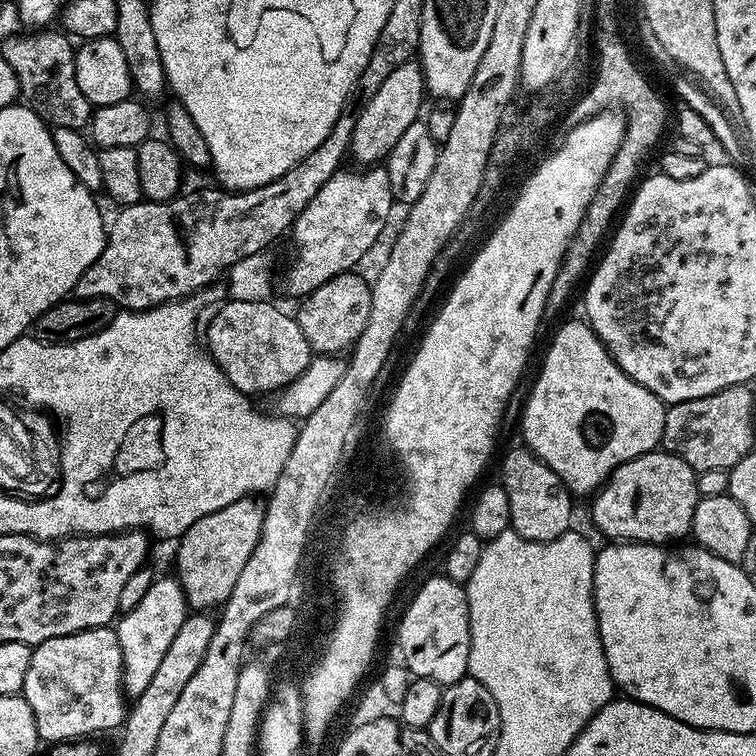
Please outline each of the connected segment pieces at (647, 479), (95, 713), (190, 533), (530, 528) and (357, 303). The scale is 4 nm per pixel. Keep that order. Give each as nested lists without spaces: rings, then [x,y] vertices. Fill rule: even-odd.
[[[653,450],[651,452],[647,452],[646,454],[642,454],[638,458],[634,458],[630,462],[626,462],[622,466],[618,466],[614,471],[612,472],[612,475],[608,477],[606,483],[595,493],[594,499],[596,501],[592,504],[592,520],[594,523],[596,523],[596,528],[600,532],[605,532],[606,535],[608,535],[607,539],[612,542],[635,542],[637,544],[658,544],[661,546],[667,545],[669,542],[676,542],[676,541],[668,541],[668,540],[676,540],[679,538],[679,536],[688,536],[689,533],[691,533],[692,530],[692,519],[694,518],[694,510],[696,509],[696,503],[700,500],[700,491],[698,490],[698,486],[696,485],[696,477],[698,473],[695,468],[692,468],[690,465],[688,465],[683,458],[680,456],[675,456],[673,452],[667,451],[667,450]]]
[[[115,627],[87,628],[74,634],[55,636],[33,647],[22,695],[30,702],[30,710],[34,710],[41,741],[63,742],[88,738],[96,734],[92,732],[104,732],[107,728],[119,729],[126,719],[123,683],[124,655],[118,646]]]
[[[243,496],[238,502],[230,502],[230,506],[222,506],[222,510],[214,510],[198,518],[198,522],[179,537],[174,572],[184,597],[188,599],[189,609],[219,609],[230,598],[234,582],[238,582],[262,534],[266,508],[258,501],[256,496]]]
[[[527,447],[512,448],[504,456],[500,464],[499,483],[504,485],[506,498],[510,498],[511,531],[516,532],[524,540],[533,540],[544,544],[548,540],[556,540],[573,527],[572,503],[574,497],[566,485],[560,481],[558,474],[546,466]]]
[[[359,271],[343,272],[330,282],[318,286],[309,296],[303,297],[300,313],[294,318],[306,338],[306,342],[316,354],[344,354],[352,348],[362,334],[370,318],[372,285],[359,276]]]

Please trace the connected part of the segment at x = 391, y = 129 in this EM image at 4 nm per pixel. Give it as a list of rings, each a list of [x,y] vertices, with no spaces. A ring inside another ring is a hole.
[[[407,62],[398,65],[382,82],[382,86],[379,86],[378,94],[363,101],[364,109],[359,109],[352,135],[351,159],[356,159],[360,166],[372,166],[383,161],[394,150],[398,138],[402,138],[408,127],[421,119],[420,107],[424,100],[426,101],[424,72],[419,63]]]

